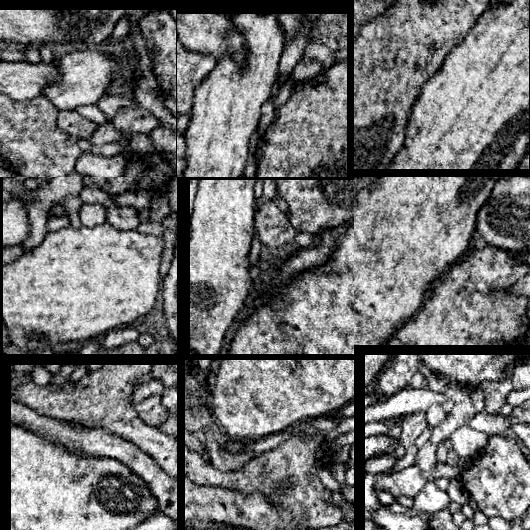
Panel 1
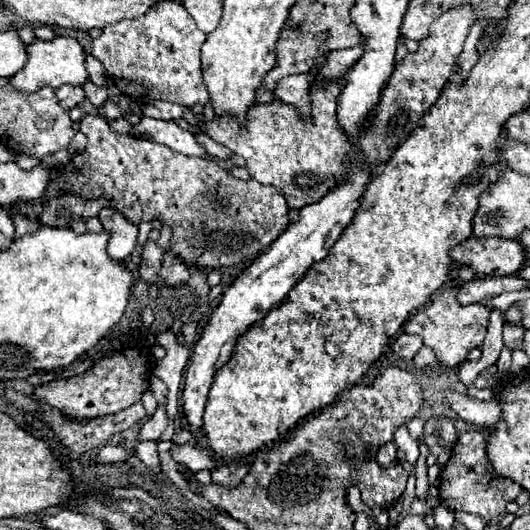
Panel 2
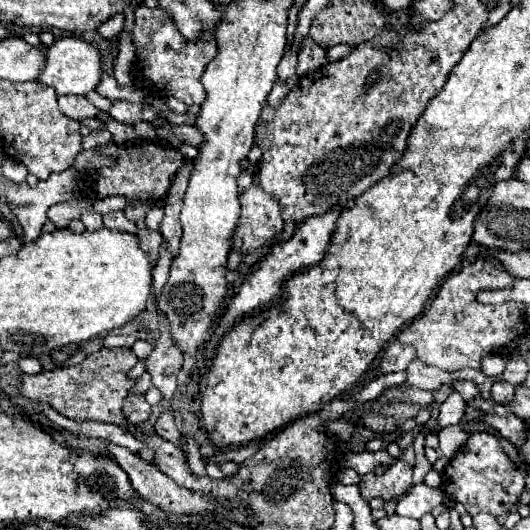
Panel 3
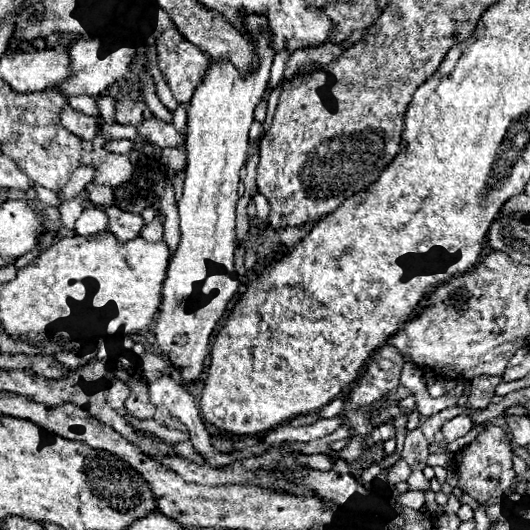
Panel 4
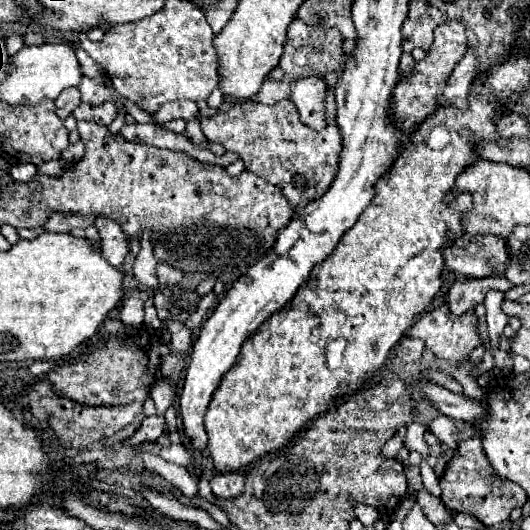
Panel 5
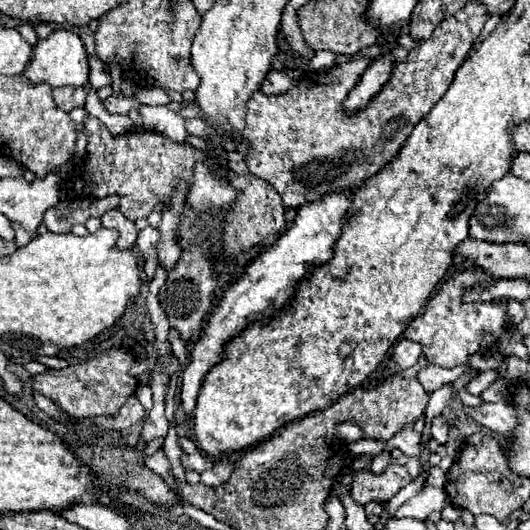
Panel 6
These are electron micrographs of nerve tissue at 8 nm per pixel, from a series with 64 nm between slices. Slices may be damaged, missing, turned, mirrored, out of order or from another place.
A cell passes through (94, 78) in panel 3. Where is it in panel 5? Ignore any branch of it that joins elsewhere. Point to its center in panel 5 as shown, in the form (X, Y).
(40, 72)

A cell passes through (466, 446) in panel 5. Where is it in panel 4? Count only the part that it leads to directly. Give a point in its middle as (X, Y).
(485, 466)

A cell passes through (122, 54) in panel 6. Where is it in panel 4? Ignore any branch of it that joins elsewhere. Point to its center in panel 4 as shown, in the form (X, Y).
(183, 65)

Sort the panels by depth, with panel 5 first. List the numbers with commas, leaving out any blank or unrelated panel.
5, 2, 6, 3, 1, 4

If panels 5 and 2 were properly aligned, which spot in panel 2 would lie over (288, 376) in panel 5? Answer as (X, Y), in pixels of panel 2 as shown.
(289, 370)

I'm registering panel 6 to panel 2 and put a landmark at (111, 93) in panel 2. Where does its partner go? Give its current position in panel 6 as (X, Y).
(106, 87)

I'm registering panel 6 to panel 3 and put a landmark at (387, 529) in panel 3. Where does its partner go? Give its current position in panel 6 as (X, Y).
(385, 529)

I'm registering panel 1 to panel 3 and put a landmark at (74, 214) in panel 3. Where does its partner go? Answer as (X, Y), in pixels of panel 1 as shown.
(75, 213)

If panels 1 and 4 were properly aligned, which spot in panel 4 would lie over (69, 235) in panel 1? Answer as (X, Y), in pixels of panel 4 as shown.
(67, 247)

